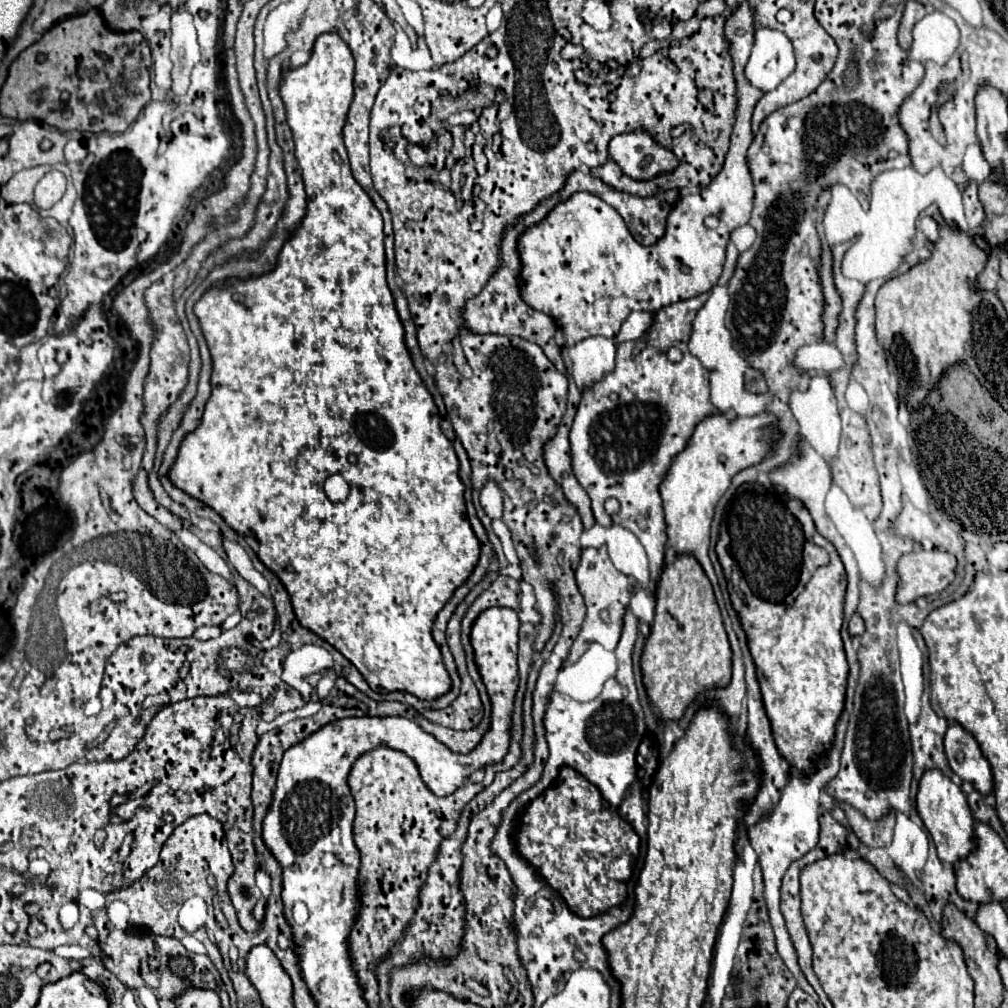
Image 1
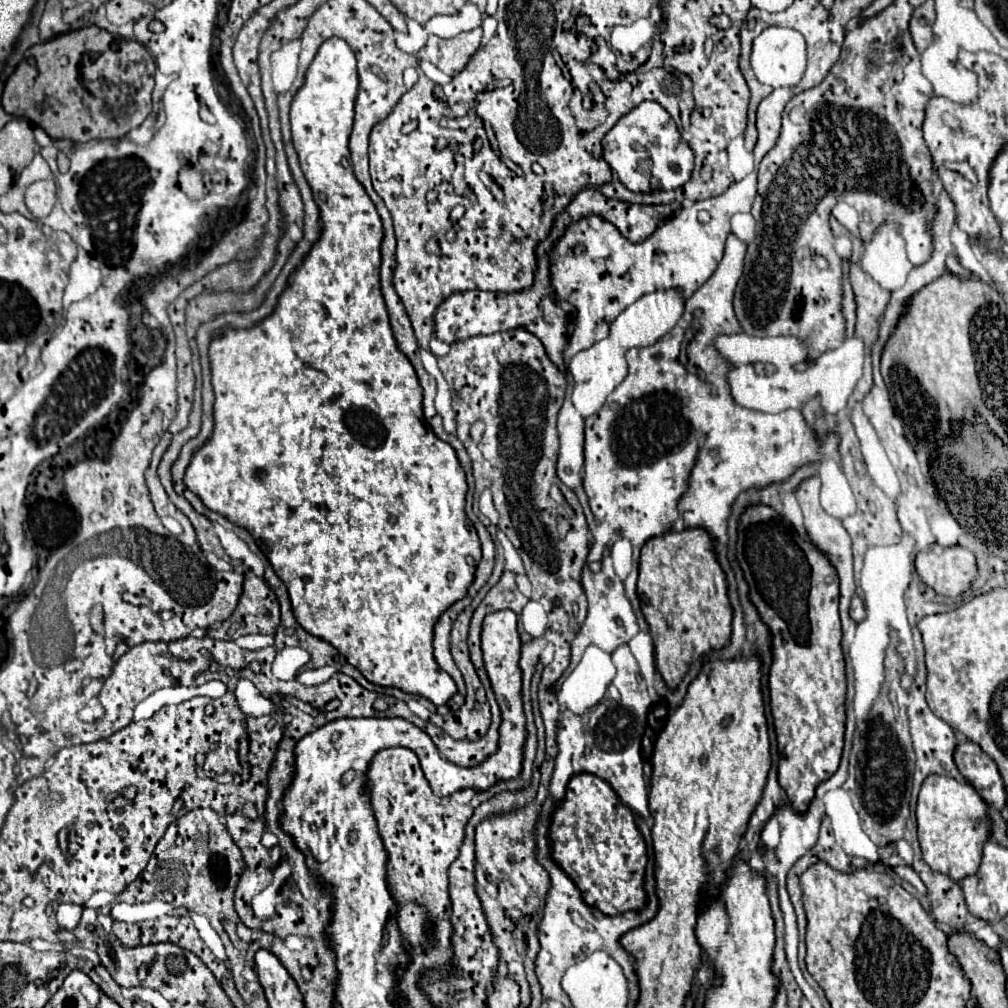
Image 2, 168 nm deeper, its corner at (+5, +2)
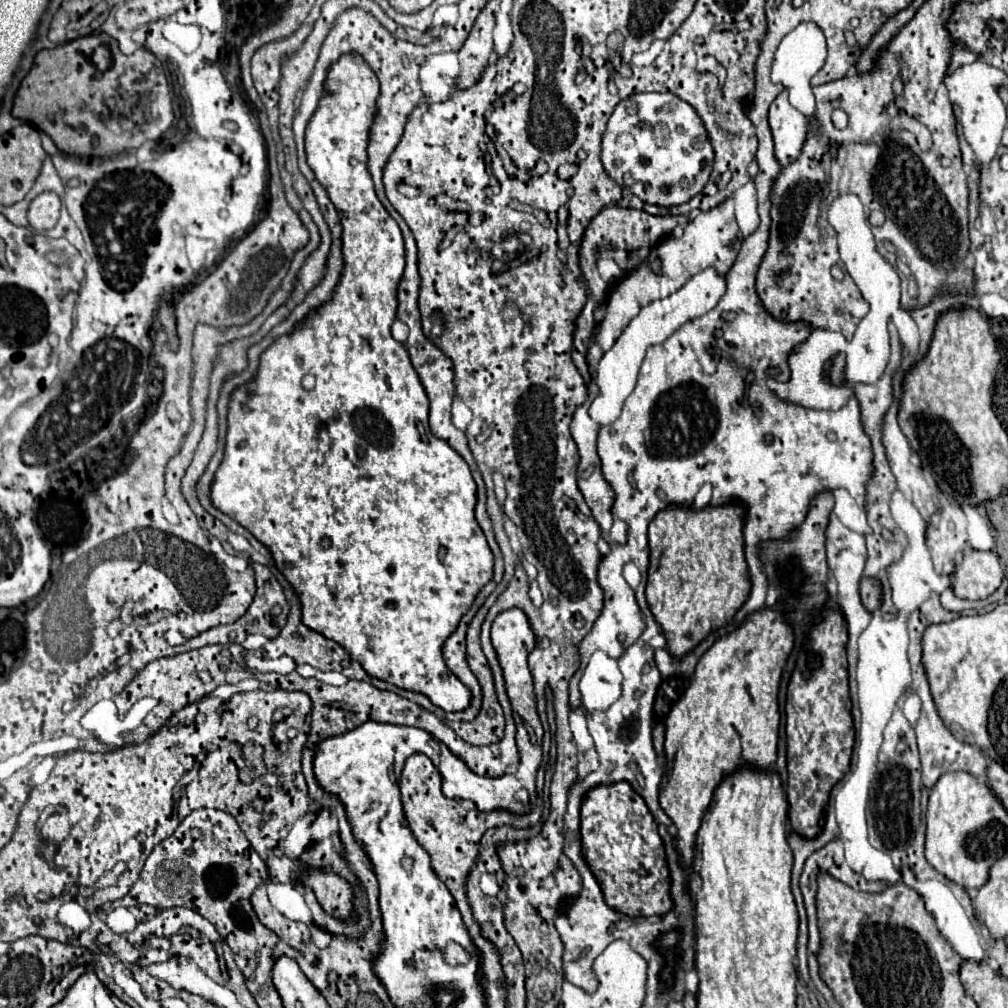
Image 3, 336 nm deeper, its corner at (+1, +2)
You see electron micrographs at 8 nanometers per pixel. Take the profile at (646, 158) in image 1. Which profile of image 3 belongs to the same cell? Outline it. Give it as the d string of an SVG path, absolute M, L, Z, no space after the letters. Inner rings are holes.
M637 93L623 99L615 107L603 135L601 161L609 177L637 195L643 203L671 207L689 201L705 187L713 165L713 147L709 143L709 137L705 135L705 129L701 127L699 115L685 101L681 101L673 93Z

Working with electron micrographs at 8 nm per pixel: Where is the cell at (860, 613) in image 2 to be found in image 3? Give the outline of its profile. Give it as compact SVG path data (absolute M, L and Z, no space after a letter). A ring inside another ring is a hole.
M862 578L859 586L863 605L869 612L874 612L881 605L881 583L873 578Z

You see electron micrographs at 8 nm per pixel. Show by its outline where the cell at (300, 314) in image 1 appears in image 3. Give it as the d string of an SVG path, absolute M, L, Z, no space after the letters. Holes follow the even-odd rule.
M349 51L343 53L327 73L327 79L323 83L323 97L319 99L319 107L311 115L307 129L305 129L305 151L307 151L307 163L313 169L317 181L325 185L325 191L335 207L339 207L341 213L341 227L343 227L343 261L345 269L341 273L339 283L335 285L333 297L311 309L311 313L299 321L291 333L277 337L259 357L259 367L253 379L241 387L237 387L231 393L229 399L229 415L227 415L227 443L225 443L225 455L215 471L209 495L211 503L223 511L225 515L233 517L239 525L243 525L247 531L251 531L265 547L269 547L277 569L285 575L285 579L293 585L293 589L299 595L301 607L303 607L303 623L325 635L327 639L333 639L339 643L353 661L361 663L361 667L381 681L393 683L399 689L423 693L431 699L433 705L441 707L443 711L463 711L469 701L471 693L469 689L447 669L445 661L441 659L441 647L445 639L457 629L459 619L467 613L471 607L475 595L479 589L491 581L493 577L493 553L489 551L489 545L485 541L485 535L481 527L475 521L473 507L475 507L475 481L471 477L469 465L463 461L463 457L451 449L441 439L421 439L421 433L417 431L419 425L427 423L429 413L429 401L425 395L425 389L419 381L419 375L411 367L409 353L405 347L391 337L391 323L397 315L397 283L403 275L405 267L405 247L401 229L395 223L395 219L385 211L381 201L375 195L371 175L367 171L367 159L365 159L365 147L367 147L367 135L375 111L375 99L379 91L379 81L373 73L373 69L367 65L367 61L357 53ZM303 375L315 375L315 387L311 391L305 391L301 387Z

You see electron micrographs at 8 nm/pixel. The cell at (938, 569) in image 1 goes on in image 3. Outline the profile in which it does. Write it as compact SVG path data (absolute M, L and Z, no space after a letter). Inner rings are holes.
M969 551L963 561L955 565L951 575L951 589L961 599L985 599L1003 579L999 557L991 551Z

